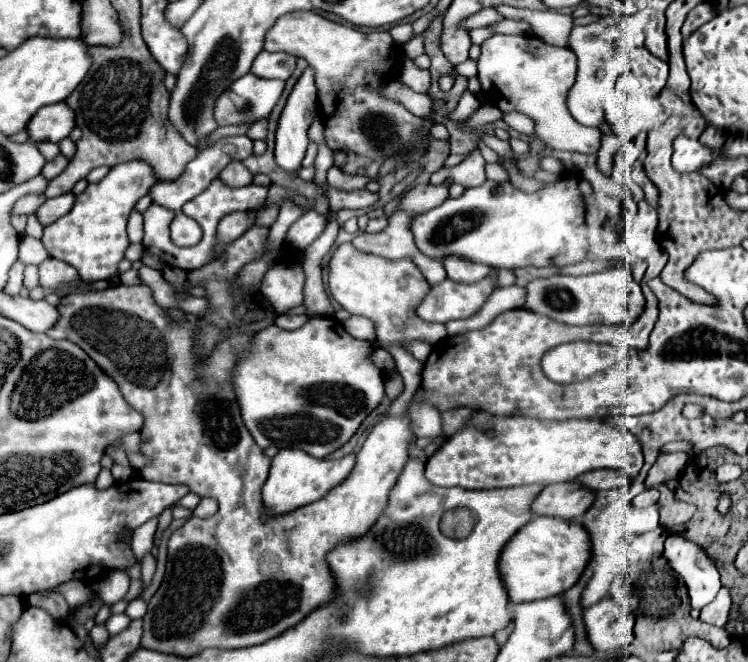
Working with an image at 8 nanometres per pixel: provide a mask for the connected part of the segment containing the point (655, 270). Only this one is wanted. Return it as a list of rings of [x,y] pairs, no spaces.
[[[654,251],[654,253],[650,253],[650,257],[648,257],[648,269],[646,269],[646,275],[644,275],[642,281],[646,283],[646,281],[658,277],[660,271],[664,269],[666,261],[668,261],[668,253],[666,251]]]

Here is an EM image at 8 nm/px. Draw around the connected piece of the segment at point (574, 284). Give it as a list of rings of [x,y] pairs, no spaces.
[[[612,267],[580,277],[554,275],[548,279],[534,279],[528,283],[526,291],[528,295],[524,309],[548,315],[568,325],[630,325],[642,315],[646,307],[646,297],[626,267]]]

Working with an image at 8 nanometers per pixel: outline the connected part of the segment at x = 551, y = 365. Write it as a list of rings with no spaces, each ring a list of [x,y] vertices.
[[[574,341],[546,351],[542,369],[554,383],[574,383],[592,377],[614,365],[614,347],[600,343]]]

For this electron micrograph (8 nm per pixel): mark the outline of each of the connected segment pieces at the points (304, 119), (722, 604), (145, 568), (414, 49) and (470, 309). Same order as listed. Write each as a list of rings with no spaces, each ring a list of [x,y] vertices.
[[[306,67],[306,71],[298,79],[298,83],[294,85],[294,89],[286,101],[286,107],[280,115],[278,129],[276,129],[276,163],[282,169],[292,171],[292,173],[296,173],[300,169],[306,147],[308,147],[308,127],[312,125],[312,121],[316,117],[316,109],[318,109],[318,99],[316,99],[314,71],[312,71],[312,67]]]
[[[722,587],[718,591],[716,599],[702,608],[699,619],[708,624],[724,627],[728,621],[728,615],[730,615],[730,605],[732,605],[730,591],[728,591],[728,587]]]
[[[146,555],[146,557],[144,557],[144,563],[142,563],[142,591],[150,585],[152,575],[154,575],[154,569],[156,569],[154,557],[152,557],[152,555]]]
[[[416,35],[412,41],[408,41],[404,47],[404,55],[408,57],[408,59],[416,59],[418,55],[422,55],[424,53],[424,41],[420,39],[420,35]]]
[[[496,269],[478,283],[458,283],[444,279],[432,285],[424,301],[418,305],[416,315],[424,321],[448,323],[452,319],[468,319],[480,311],[490,293],[496,289]]]

